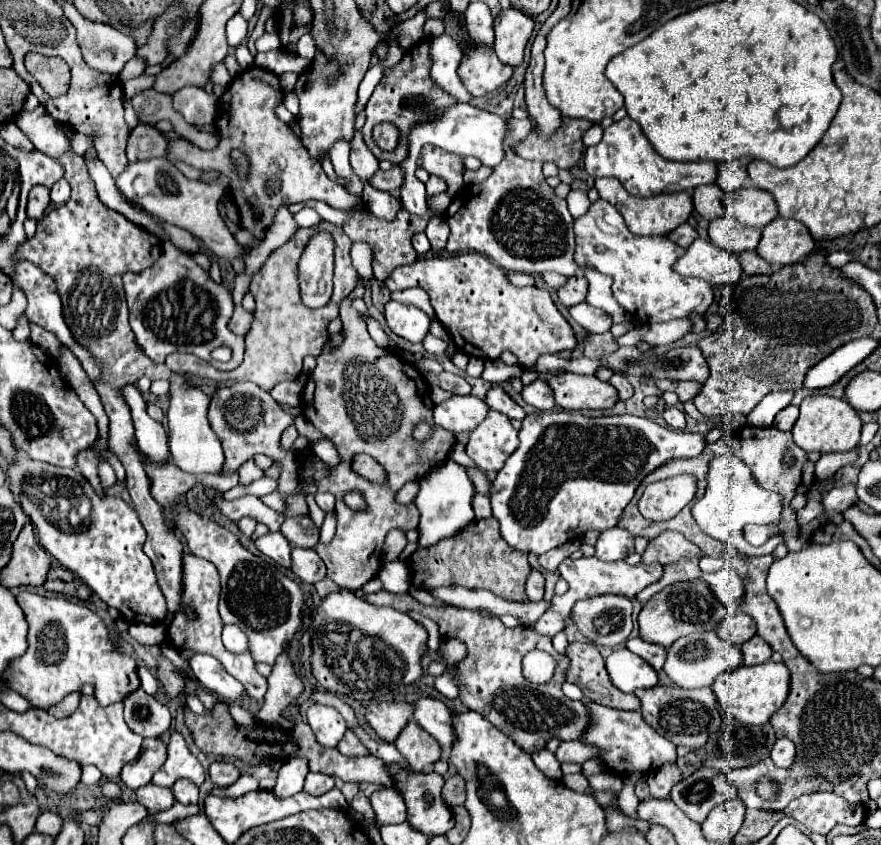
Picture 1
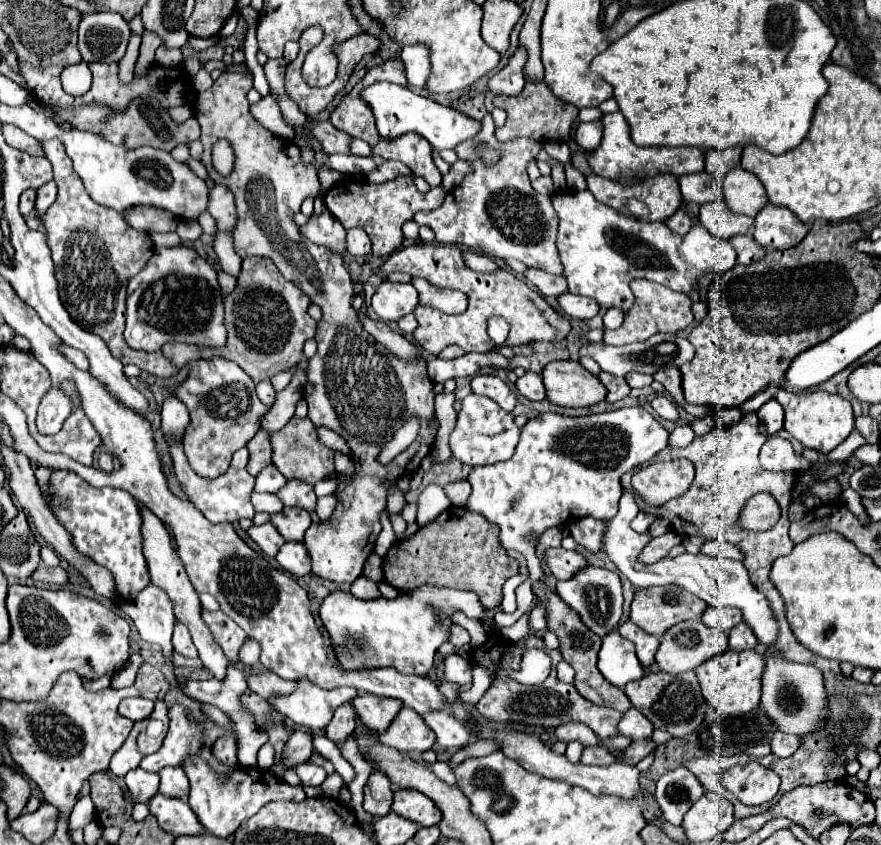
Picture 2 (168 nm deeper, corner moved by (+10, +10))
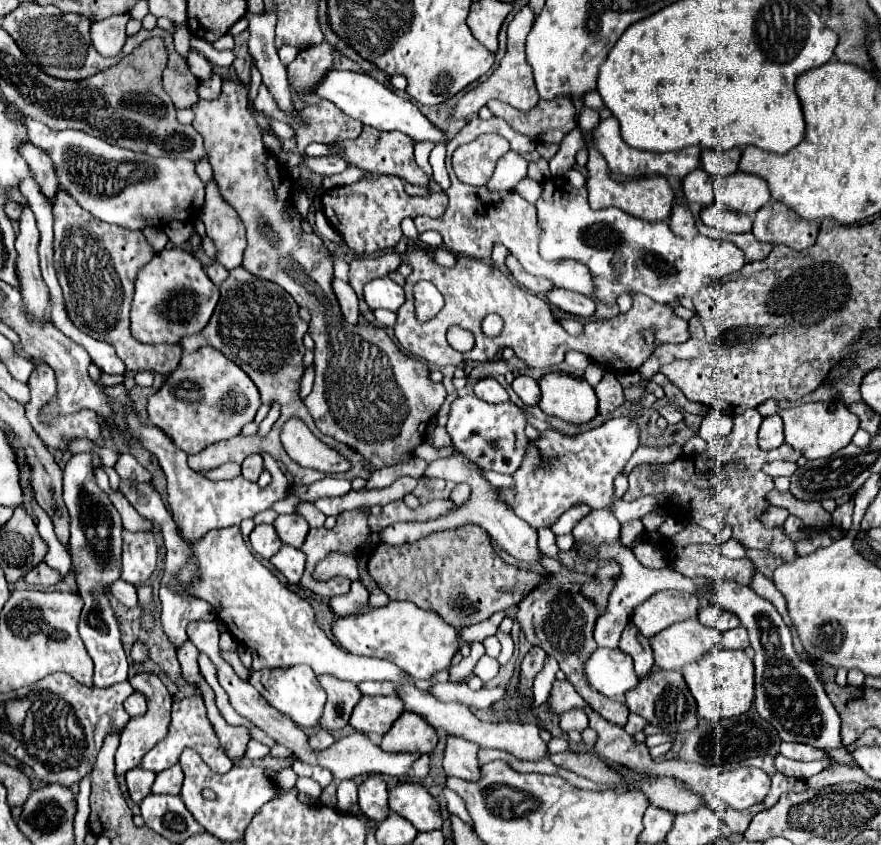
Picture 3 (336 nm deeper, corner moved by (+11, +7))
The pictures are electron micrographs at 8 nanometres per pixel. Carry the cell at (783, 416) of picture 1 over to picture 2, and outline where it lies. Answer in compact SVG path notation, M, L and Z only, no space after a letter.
M776 400L766 402L760 410L758 410L758 418L760 418L760 432L764 434L774 434L782 428L784 424L784 410L782 404Z

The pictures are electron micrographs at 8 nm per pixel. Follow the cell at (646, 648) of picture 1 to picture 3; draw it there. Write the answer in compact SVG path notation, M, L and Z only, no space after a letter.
M629 623L625 627L625 631L621 633L619 647L627 655L631 655L631 659L635 663L635 673L637 673L639 679L643 679L651 673L651 669L653 669L653 649L649 645L649 639L645 639L633 623Z

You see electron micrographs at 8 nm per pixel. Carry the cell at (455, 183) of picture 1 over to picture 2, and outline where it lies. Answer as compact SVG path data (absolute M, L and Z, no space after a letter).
M406 134L394 142L380 140L372 148L372 154L382 156L384 160L404 162L416 176L422 176L430 186L442 184L442 174L432 160L432 146L422 136Z

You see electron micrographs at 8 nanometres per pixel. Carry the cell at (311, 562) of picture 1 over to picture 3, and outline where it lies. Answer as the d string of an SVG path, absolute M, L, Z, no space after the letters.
M283 545L273 557L271 563L287 577L289 583L299 583L305 569L305 555L301 549Z

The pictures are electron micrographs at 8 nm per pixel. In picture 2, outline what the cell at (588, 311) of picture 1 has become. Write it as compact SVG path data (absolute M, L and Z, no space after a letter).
M572 292L562 294L558 298L558 304L560 304L560 308L562 308L564 314L568 314L572 318L578 318L578 320L584 320L584 322L592 320L598 314L598 310L600 310L600 306L596 304L596 300L584 298L584 296L576 296Z

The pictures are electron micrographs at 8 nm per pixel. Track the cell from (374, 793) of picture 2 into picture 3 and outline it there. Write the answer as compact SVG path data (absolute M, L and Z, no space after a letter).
M371 775L359 785L359 801L357 801L357 805L375 823L381 823L389 815L387 785L379 775Z

